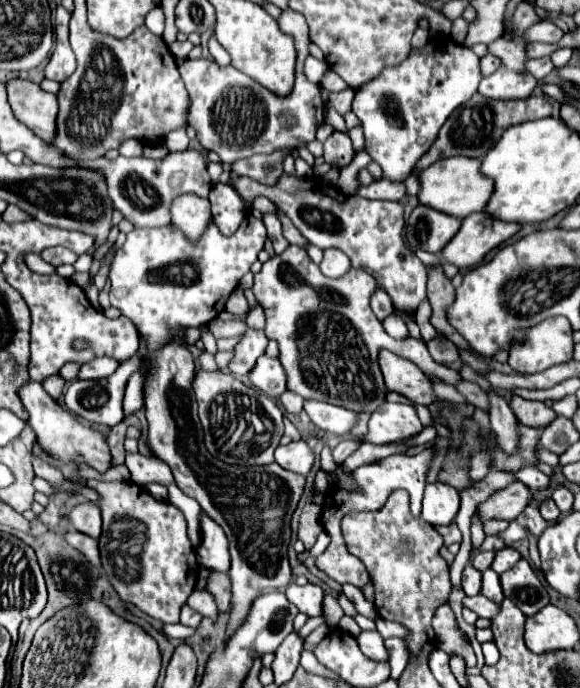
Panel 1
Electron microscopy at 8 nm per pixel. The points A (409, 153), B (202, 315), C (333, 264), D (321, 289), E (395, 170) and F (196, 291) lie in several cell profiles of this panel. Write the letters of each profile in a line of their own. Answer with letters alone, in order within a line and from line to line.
A E
B F
C
D

